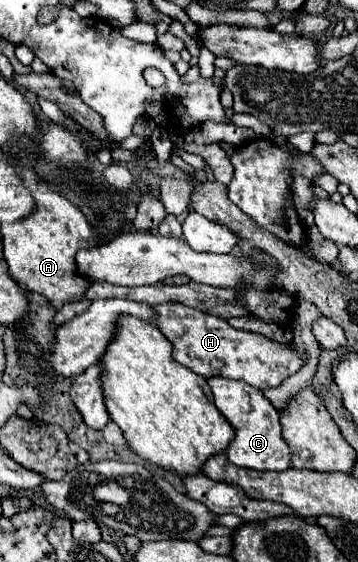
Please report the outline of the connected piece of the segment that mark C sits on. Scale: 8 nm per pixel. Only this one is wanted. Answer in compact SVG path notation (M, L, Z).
M225 377L207 379L217 409L227 417L227 421L235 429L235 439L227 447L225 455L237 467L261 469L261 471L283 471L289 469L289 447L285 447L285 439L281 439L281 423L279 413L273 403L255 387L249 387L243 381L233 381Z

